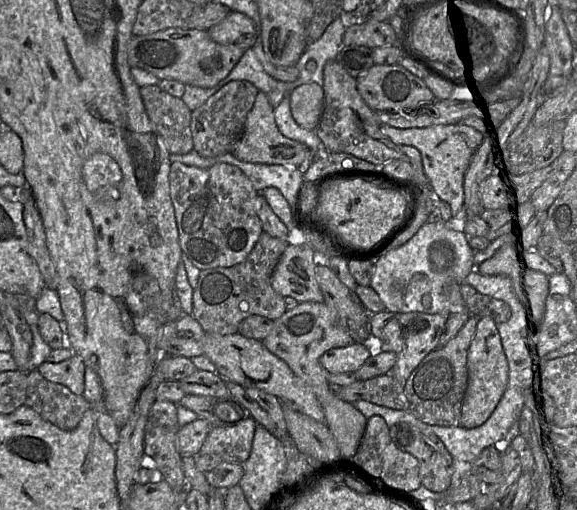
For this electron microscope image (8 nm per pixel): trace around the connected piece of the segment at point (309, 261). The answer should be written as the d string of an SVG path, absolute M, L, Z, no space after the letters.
M307 244L288 245L280 257L271 277L273 289L281 296L294 298L298 303L324 302L316 278L316 266L321 262L313 249Z

